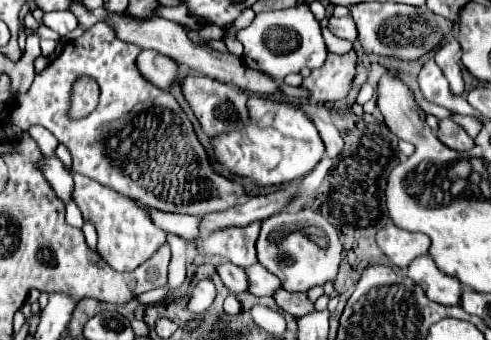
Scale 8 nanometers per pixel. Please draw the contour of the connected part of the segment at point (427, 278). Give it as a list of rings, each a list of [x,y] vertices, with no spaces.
[[[426,254],[426,256],[416,258],[406,268],[406,276],[412,278],[416,284],[420,284],[430,300],[434,300],[438,304],[444,304],[444,306],[460,304],[462,284],[456,278],[446,276],[444,272],[440,272],[436,268],[432,256]]]

